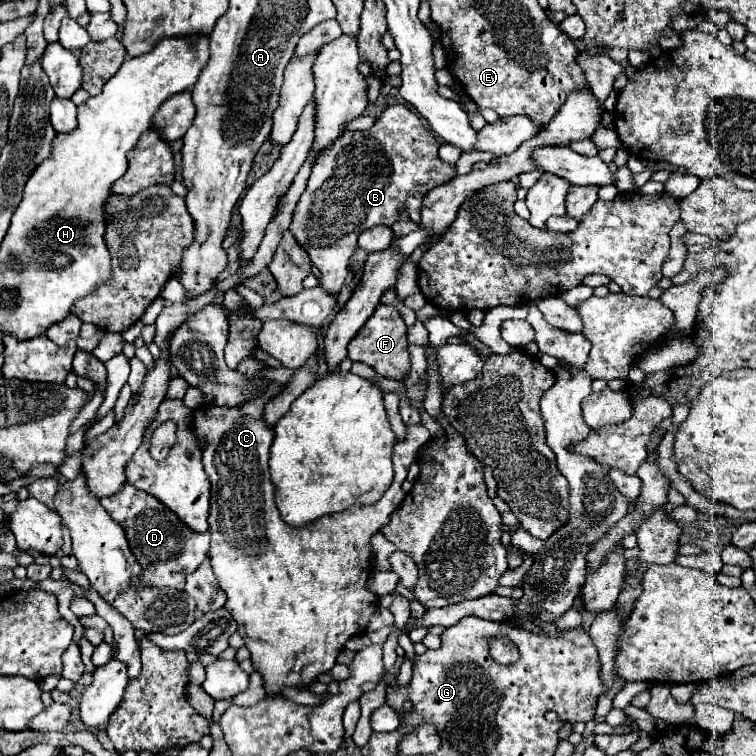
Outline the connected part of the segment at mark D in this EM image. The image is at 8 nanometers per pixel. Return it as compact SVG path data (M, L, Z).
M126 484L120 492L100 498L100 504L108 514L124 528L132 554L142 566L138 586L150 588L174 588L184 590L186 574L198 570L198 566L210 558L210 532L194 532L188 528L170 508L166 508L158 498Z

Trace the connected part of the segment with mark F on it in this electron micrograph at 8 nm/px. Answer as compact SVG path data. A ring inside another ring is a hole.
M379 304L374 314L368 318L368 322L362 326L362 330L356 334L356 338L348 346L348 358L366 362L380 374L382 378L400 380L404 378L406 370L410 368L410 358L406 350L406 324L400 316L400 312L394 306Z

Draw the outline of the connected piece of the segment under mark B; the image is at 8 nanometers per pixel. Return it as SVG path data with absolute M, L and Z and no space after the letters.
M396 104L396 106L388 106L382 112L382 116L374 122L374 126L366 130L366 140L364 140L364 132L344 132L342 138L338 138L332 146L328 146L322 152L322 156L316 160L312 168L306 190L298 200L290 224L290 230L294 232L298 244L308 252L312 264L322 274L320 286L326 286L326 290L334 290L334 294L340 292L344 278L348 274L350 256L354 254L358 236L364 230L380 224L392 226L398 220L400 210L408 212L410 220L414 222L420 220L420 204L426 192L456 176L456 168L438 158L438 148L440 142L424 126L420 116L414 114L404 104Z

